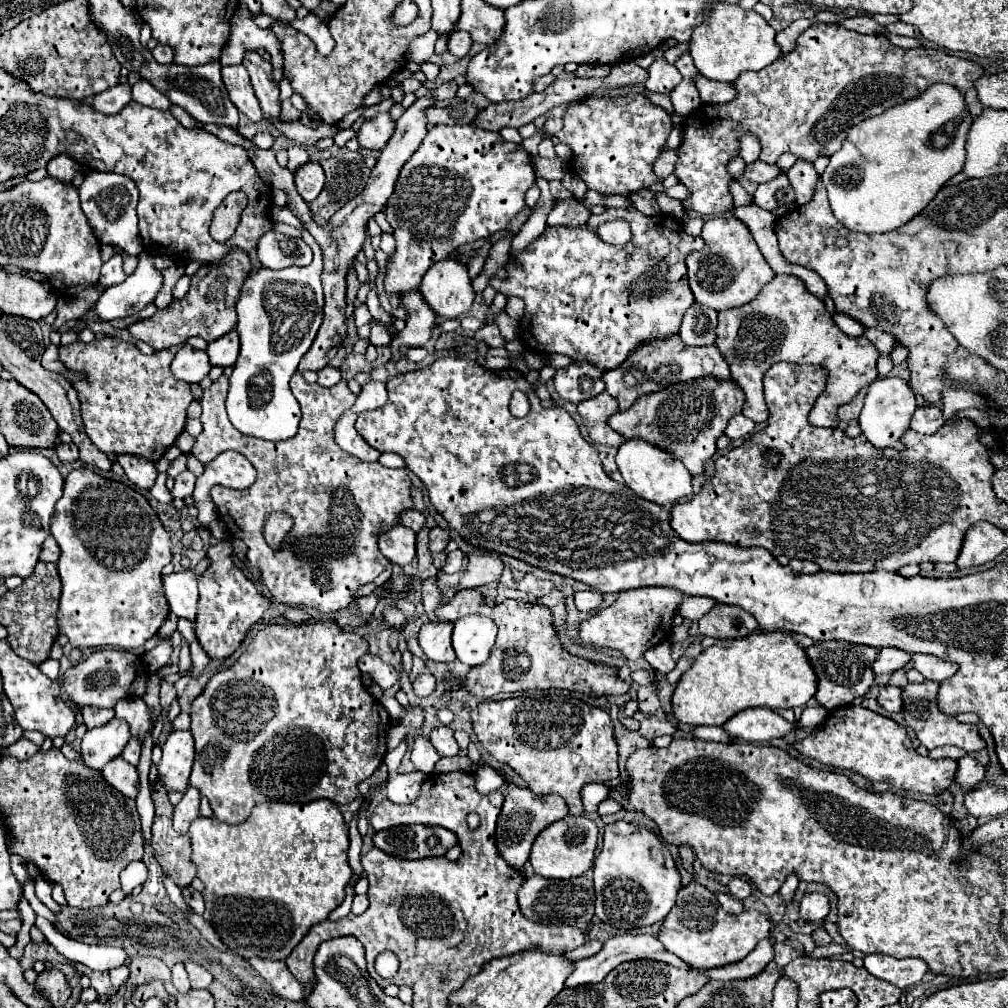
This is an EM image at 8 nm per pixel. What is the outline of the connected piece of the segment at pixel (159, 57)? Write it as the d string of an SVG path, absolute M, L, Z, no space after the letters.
M157 45L151 53L153 53L155 61L161 63L161 65L171 65L173 63L173 49L167 47L167 45Z

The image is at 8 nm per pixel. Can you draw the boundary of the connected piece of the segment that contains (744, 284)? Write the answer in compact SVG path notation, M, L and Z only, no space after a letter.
M735 215L711 217L709 221L705 221L701 237L705 239L705 247L687 255L689 287L697 303L707 305L715 311L745 305L755 299L761 287L775 277L775 271L761 255L751 231Z

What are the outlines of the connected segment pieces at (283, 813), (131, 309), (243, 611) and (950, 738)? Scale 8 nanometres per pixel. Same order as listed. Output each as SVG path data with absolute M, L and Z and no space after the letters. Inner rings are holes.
M317 799L305 805L299 803L261 803L253 809L253 813L249 815L247 821L239 823L239 825L227 825L217 821L215 817L199 817L191 823L189 827L189 837L191 837L191 847L193 847L193 863L197 865L197 877L203 881L205 885L205 921L209 921L213 925L213 929L217 931L217 935L221 937L221 941L235 951L237 955L241 955L243 959L251 959L251 957L261 957L261 959L287 959L287 955L301 943L301 939L307 935L307 931L325 921L327 915L339 907L345 899L345 885L351 877L351 867L348 862L348 849L349 849L349 831L348 826L343 821L341 811L337 809L335 803L327 801L327 799Z
M143 251L139 255L139 265L135 273L123 283L105 289L105 293L97 299L93 311L101 321L121 319L129 313L135 315L157 297L161 285L163 277L161 271L155 267L155 255Z
M219 541L207 549L211 559L209 569L199 577L199 605L195 619L195 633L201 647L211 659L229 657L245 639L245 633L255 625L265 613L269 601L255 589L255 585L237 568L232 561L233 545L229 541Z
M923 681L923 683L909 683L903 689L903 717L905 717L907 725L917 733L917 739L929 751L935 747L943 747L943 745L955 745L955 747L965 749L967 753L983 749L985 741L979 737L977 725L961 725L953 717L937 711L937 703L935 703L937 687L939 687L937 681Z

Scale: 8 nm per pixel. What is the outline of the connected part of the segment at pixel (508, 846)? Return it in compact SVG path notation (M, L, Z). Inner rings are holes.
M509 783L509 789L505 793L505 803L503 803L503 809L501 809L499 819L497 819L497 831L495 831L499 855L507 861L509 867L521 871L525 861L529 859L531 845L533 845L535 837L545 827L549 827L553 821L563 819L567 813L569 813L567 803L559 795L555 795L555 793L535 795L529 789L523 789L523 787L517 787L517 785Z

